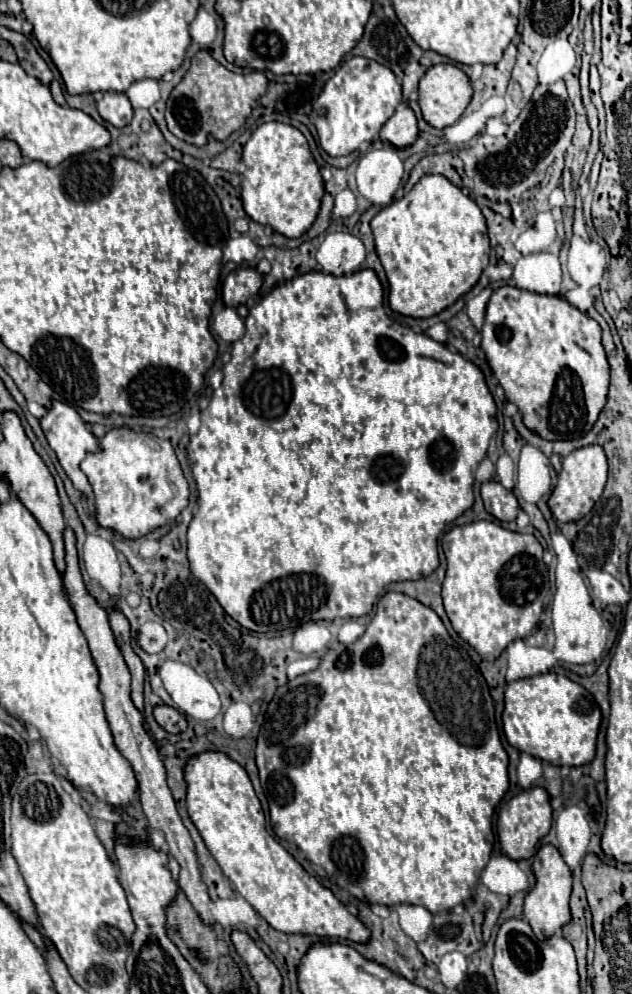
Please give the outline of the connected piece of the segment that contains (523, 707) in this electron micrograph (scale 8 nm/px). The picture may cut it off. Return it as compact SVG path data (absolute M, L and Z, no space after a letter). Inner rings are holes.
M547 672L515 680L505 690L503 732L519 752L527 752L555 766L581 766L593 760L595 740L601 724L601 710L583 686L565 676Z

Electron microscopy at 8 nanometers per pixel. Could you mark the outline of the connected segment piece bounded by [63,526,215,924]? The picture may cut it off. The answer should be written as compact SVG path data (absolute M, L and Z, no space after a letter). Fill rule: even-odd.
M65 526L63 530L63 540L65 540L65 572L63 572L63 582L65 582L65 592L69 596L69 602L77 614L77 622L87 638L87 642L91 644L91 654L97 662L99 674L101 674L101 682L99 682L99 690L105 698L105 714L115 738L115 744L119 748L119 752L131 762L137 782L139 782L139 792L141 792L141 806L143 812L149 820L149 824L153 828L159 828L165 832L167 836L167 846L169 846L169 854L179 862L181 866L181 874L179 874L179 886L185 892L185 896L189 898L189 902L193 904L193 908L199 912L199 916L203 918L205 924L213 924L215 918L207 906L209 902L209 894L207 888L203 884L201 878L201 870L199 870L199 862L195 856L195 844L187 832L187 828L183 826L177 808L175 808L175 800L169 792L167 780L165 780L165 766L163 760L157 752L155 740L149 734L143 714L135 708L133 700L131 700L131 676L129 676L129 668L121 656L121 650L117 648L117 642L113 640L113 632L109 628L109 614L105 608L99 606L99 602L89 594L83 578L81 578L81 570L79 570L79 558L77 558L77 548L75 548L75 532Z

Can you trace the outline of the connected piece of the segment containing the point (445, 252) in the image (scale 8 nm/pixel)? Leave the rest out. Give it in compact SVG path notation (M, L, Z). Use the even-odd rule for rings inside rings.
M425 174L403 200L385 206L371 220L371 230L389 280L389 306L403 316L429 318L439 314L477 284L489 263L485 216L469 196L441 174Z

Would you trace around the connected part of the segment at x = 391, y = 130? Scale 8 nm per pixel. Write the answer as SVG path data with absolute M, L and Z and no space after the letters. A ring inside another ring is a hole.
M407 104L397 106L395 114L381 128L379 138L385 144L391 144L395 148L407 148L407 146L411 146L419 138L419 128L417 128L415 112Z

